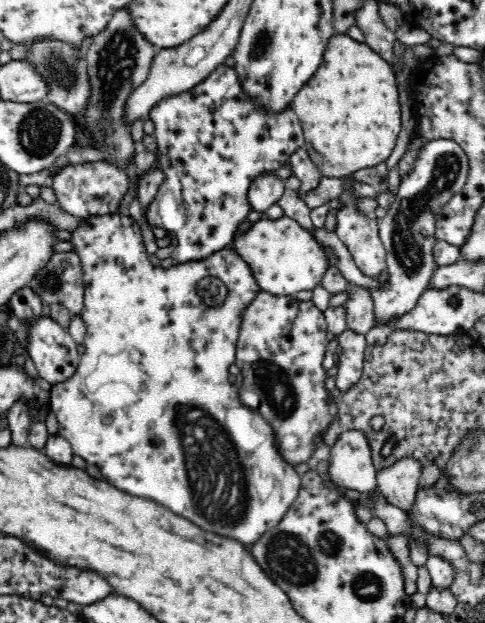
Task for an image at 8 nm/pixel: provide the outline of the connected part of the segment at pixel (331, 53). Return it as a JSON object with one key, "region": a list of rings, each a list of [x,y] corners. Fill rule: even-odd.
{"region":[[[335,33],[328,42],[327,48],[323,55],[323,62],[319,66],[319,70],[313,74],[313,78],[297,92],[297,96],[293,98],[293,104],[290,109],[295,110],[295,114],[299,116],[301,120],[301,126],[303,126],[303,132],[305,132],[305,148],[311,158],[311,161],[317,165],[322,175],[327,178],[343,178],[349,175],[353,175],[353,172],[362,170],[363,168],[371,168],[371,166],[377,166],[381,162],[385,162],[395,144],[397,144],[397,138],[399,138],[399,132],[401,132],[401,106],[399,106],[399,94],[401,89],[397,90],[397,82],[395,82],[395,74],[393,74],[393,68],[379,56],[375,54],[375,51],[367,44],[358,42],[349,35],[343,33]]]}

